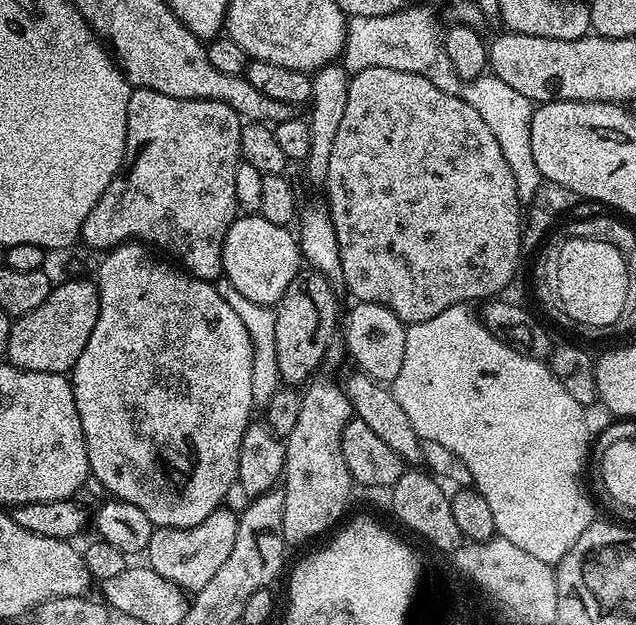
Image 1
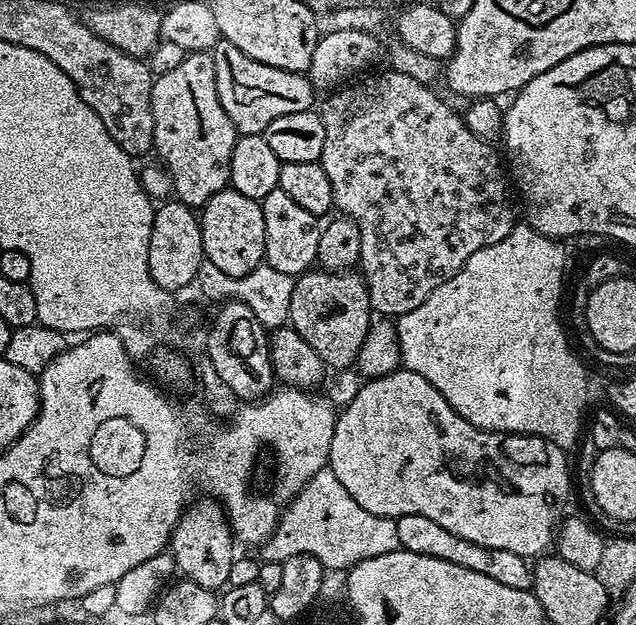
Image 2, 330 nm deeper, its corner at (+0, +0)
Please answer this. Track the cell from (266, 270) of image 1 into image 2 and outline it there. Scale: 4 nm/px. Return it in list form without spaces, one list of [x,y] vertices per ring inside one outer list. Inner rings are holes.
[[[229,186],[214,194],[214,198],[204,204],[198,217],[204,259],[214,262],[222,274],[242,278],[242,274],[250,274],[250,270],[264,263],[266,218],[262,218],[259,200],[246,198],[246,194],[238,194],[238,190]]]

